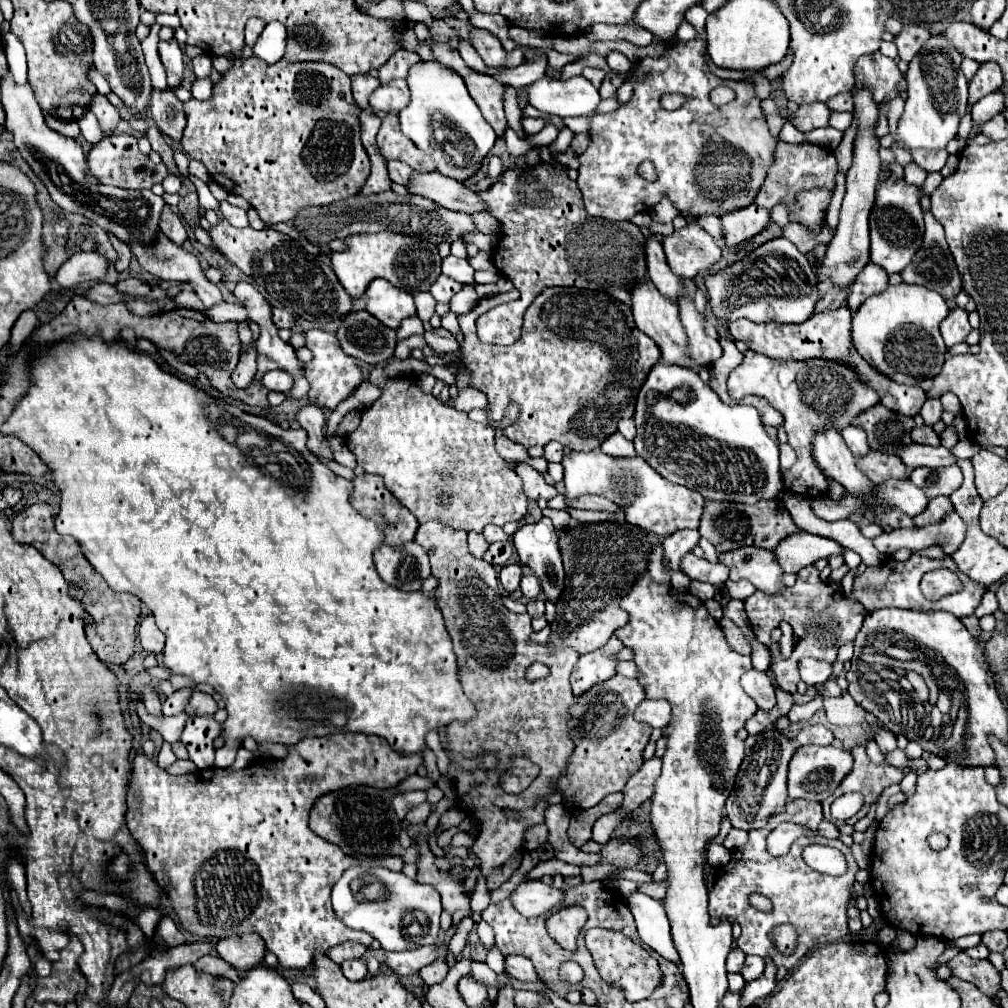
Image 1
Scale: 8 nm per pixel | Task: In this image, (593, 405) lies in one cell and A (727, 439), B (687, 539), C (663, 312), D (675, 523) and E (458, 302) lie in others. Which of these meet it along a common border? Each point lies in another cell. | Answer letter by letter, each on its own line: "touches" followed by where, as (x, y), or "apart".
A: touches (641, 388)
B: apart
C: touches (645, 333)
D: touches (585, 451)
E: touches (470, 309)

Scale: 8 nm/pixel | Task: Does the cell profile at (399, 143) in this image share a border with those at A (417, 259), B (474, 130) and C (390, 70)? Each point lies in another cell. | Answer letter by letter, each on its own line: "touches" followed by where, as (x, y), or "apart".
A: apart
B: touches (415, 144)
C: apart

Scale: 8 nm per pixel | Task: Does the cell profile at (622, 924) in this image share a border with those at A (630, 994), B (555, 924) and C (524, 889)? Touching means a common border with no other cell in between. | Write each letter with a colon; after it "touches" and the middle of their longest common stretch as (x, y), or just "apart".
A: touches (612, 930)
B: touches (586, 916)
C: touches (563, 898)

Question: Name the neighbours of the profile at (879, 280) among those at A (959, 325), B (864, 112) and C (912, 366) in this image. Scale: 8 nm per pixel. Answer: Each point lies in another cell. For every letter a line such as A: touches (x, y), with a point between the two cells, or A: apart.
A: apart
B: touches (858, 273)
C: touches (869, 296)

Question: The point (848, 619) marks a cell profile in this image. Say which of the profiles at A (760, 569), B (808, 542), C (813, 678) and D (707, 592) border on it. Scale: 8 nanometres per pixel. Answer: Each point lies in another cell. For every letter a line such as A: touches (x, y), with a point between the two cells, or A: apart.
A: touches (769, 594)
B: touches (804, 567)
C: touches (810, 657)
D: apart

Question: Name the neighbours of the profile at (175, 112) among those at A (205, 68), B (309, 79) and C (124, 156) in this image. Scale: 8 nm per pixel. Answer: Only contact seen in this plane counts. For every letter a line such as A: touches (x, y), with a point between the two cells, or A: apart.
A: apart
B: touches (186, 121)
C: apart

